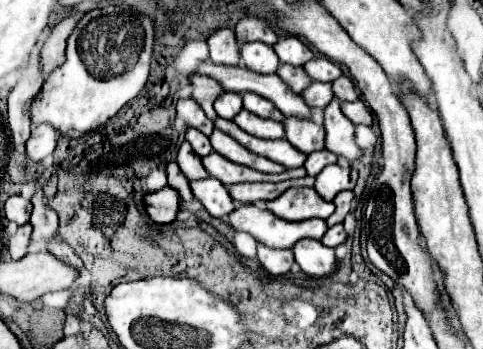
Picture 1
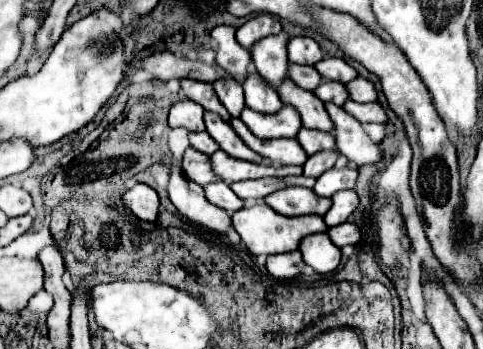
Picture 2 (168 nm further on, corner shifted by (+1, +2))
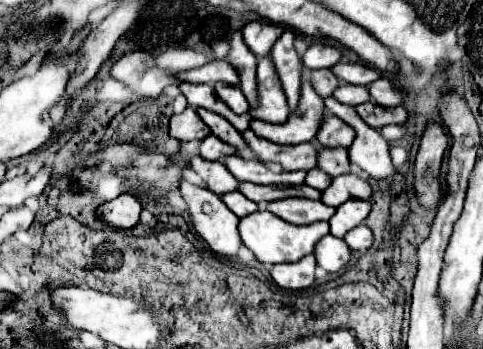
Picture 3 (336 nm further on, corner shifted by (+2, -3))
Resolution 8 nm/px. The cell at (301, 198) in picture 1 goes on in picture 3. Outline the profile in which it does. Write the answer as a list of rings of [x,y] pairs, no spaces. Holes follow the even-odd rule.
[[[308,198],[274,200],[266,208],[278,218],[286,218],[286,222],[290,224],[312,224],[318,220],[330,220],[336,212],[336,208],[326,206],[324,202],[308,200]]]

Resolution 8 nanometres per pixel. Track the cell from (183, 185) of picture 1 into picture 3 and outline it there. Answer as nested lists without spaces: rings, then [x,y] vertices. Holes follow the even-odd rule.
[[[182,180],[180,192],[190,206],[196,232],[210,244],[216,254],[236,256],[242,246],[242,238],[238,234],[240,218],[220,200],[218,194],[206,188],[198,188]]]

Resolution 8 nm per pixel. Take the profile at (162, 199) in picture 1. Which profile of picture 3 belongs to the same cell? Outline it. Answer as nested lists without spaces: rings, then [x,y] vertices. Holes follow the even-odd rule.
[[[120,194],[118,198],[100,204],[96,210],[96,218],[110,226],[126,230],[126,228],[134,228],[138,224],[140,210],[142,210],[142,206],[140,206],[138,198],[134,198],[132,194]]]

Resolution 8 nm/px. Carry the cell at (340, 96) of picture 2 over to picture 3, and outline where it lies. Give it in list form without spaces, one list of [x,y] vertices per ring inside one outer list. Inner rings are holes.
[[[342,84],[336,92],[334,98],[342,104],[350,104],[350,106],[358,106],[370,100],[370,92],[366,92],[366,86],[354,86],[354,84]]]

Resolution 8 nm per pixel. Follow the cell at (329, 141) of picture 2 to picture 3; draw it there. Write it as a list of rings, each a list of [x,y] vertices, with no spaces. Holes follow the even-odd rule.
[[[320,148],[318,152],[318,168],[330,174],[332,178],[350,172],[350,160],[346,156],[346,148]]]

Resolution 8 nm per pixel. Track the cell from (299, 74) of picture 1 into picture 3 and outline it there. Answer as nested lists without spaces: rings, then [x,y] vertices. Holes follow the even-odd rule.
[[[312,70],[310,80],[322,98],[332,96],[332,92],[340,86],[340,78],[332,74],[332,70]]]

